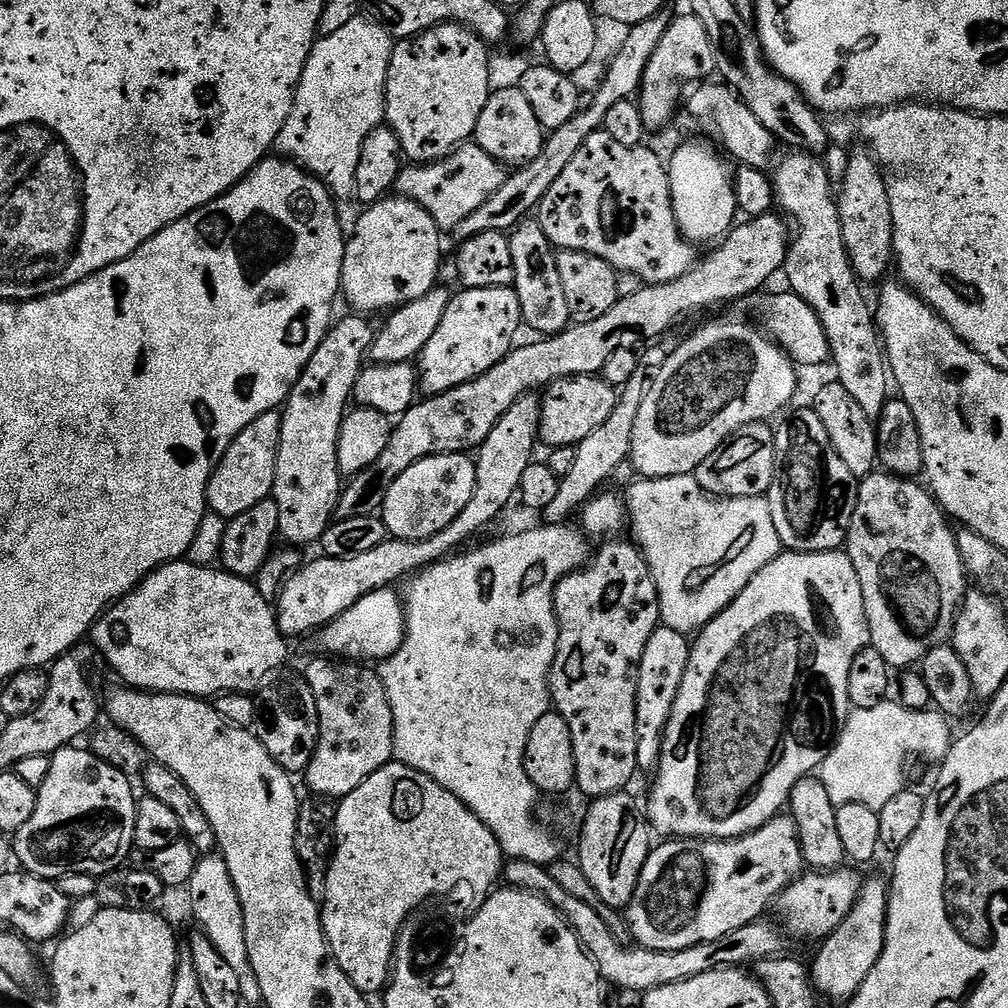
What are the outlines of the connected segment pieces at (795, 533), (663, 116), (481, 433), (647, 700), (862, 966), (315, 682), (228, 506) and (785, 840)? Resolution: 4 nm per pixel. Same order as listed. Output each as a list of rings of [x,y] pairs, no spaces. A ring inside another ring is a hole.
[[[810,406],[795,408],[774,428],[776,469],[772,485],[766,493],[770,518],[774,518],[774,530],[778,530],[778,538],[785,549],[793,552],[835,552],[845,547],[848,538],[848,527],[854,518],[858,478],[850,474],[850,469],[842,463],[842,458],[834,454],[834,446],[830,446],[826,426],[822,426],[816,411]]]
[[[691,14],[673,15],[666,34],[662,34],[662,42],[658,42],[658,50],[654,50],[650,63],[646,65],[646,74],[642,74],[638,103],[645,129],[652,133],[666,127],[675,118],[676,107],[679,104],[681,107],[682,97],[689,85],[707,81],[716,75],[714,42],[710,42],[710,34],[706,32],[706,26],[702,26],[702,18]]]
[[[780,214],[753,216],[743,222],[745,224],[737,223],[728,235],[713,247],[717,248],[705,260],[704,257],[697,259],[696,265],[686,274],[682,274],[680,278],[674,278],[674,282],[644,284],[636,294],[620,298],[608,313],[602,314],[602,318],[594,322],[572,324],[559,332],[557,336],[536,338],[533,344],[522,345],[521,343],[513,347],[509,356],[502,362],[498,362],[498,366],[490,366],[486,374],[475,376],[470,382],[452,388],[449,392],[443,392],[441,396],[429,396],[413,403],[412,407],[395,421],[390,434],[390,442],[386,442],[386,450],[382,450],[381,456],[371,466],[366,466],[366,470],[351,477],[343,485],[338,498],[335,519],[345,520],[346,518],[377,515],[384,507],[384,495],[388,493],[390,485],[398,478],[402,478],[402,474],[410,470],[414,462],[422,458],[455,452],[468,454],[479,449],[480,444],[486,442],[486,438],[490,438],[490,430],[498,426],[498,418],[502,418],[502,414],[506,414],[506,410],[510,410],[510,406],[514,406],[518,398],[535,393],[541,386],[552,384],[561,376],[597,375],[602,370],[602,366],[606,366],[606,358],[610,358],[614,350],[636,348],[643,340],[648,340],[646,342],[659,341],[659,336],[666,335],[674,324],[678,323],[683,316],[690,315],[691,312],[704,312],[707,308],[714,307],[715,304],[728,304],[731,300],[740,300],[743,296],[750,295],[751,297],[759,293],[763,289],[760,287],[775,272],[779,273],[784,267],[790,243],[790,224]]]
[[[659,627],[650,634],[646,650],[642,654],[642,666],[638,670],[638,690],[636,691],[636,737],[638,738],[637,765],[641,769],[655,769],[660,758],[660,743],[664,737],[664,727],[674,708],[674,698],[678,698],[678,686],[690,662],[690,640],[678,630]]]
[[[872,876],[863,881],[856,904],[846,914],[846,918],[830,935],[825,936],[816,957],[810,960],[812,987],[825,1001],[843,1005],[853,1000],[866,978],[870,978],[870,970],[878,966],[878,958],[882,958],[884,949],[884,929],[888,922],[888,898],[890,884],[887,879]]]
[[[323,658],[312,660],[308,669],[302,672],[308,685],[312,687],[314,702],[318,706],[318,746],[314,750],[314,758],[306,773],[308,784],[320,796],[349,796],[370,774],[374,774],[382,766],[393,759],[394,753],[394,718],[390,710],[390,702],[386,694],[386,686],[382,682],[379,671],[370,669],[360,662],[345,662],[340,658]]]
[[[279,411],[267,412],[254,418],[254,422],[250,422],[250,426],[246,426],[246,430],[242,430],[242,434],[234,438],[234,442],[230,442],[230,450],[226,450],[222,462],[218,462],[218,466],[212,471],[208,483],[208,506],[225,520],[246,514],[246,510],[271,497],[278,466],[280,418]]]
[[[788,814],[776,816],[758,830],[732,840],[668,838],[660,843],[664,844],[657,848],[655,845],[649,851],[634,898],[626,909],[628,928],[636,939],[633,941],[655,952],[686,950],[702,942],[714,942],[714,938],[722,938],[722,934],[730,934],[730,930],[738,930],[738,926],[761,919],[767,913],[764,911],[773,907],[776,897],[791,886],[805,867],[796,823]]]

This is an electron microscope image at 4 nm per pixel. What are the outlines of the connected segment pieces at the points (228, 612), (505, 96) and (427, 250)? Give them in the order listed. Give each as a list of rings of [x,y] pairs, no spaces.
[[[187,559],[163,564],[144,577],[135,590],[117,600],[97,620],[90,640],[95,651],[104,655],[105,662],[124,679],[121,681],[127,687],[197,698],[215,698],[225,692],[255,693],[276,674],[271,672],[278,671],[287,662],[289,644],[280,632],[275,607],[258,594],[252,580],[233,576],[216,566],[189,564]]]
[[[518,86],[499,88],[489,95],[486,106],[482,106],[474,142],[482,146],[482,150],[486,150],[490,158],[504,165],[505,169],[515,170],[526,166],[526,162],[534,162],[534,158],[538,158],[538,153],[542,151],[544,145],[546,130],[534,115],[534,109],[530,107],[526,94],[522,94]]]
[[[399,194],[367,205],[363,211],[344,245],[340,287],[343,299],[348,299],[352,307],[349,309],[360,314],[387,313],[437,287],[442,233],[434,218],[422,206]]]

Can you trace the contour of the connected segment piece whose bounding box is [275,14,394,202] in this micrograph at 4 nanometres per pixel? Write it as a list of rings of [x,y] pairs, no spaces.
[[[364,14],[356,15],[335,34],[320,36],[306,58],[290,118],[276,139],[275,151],[317,176],[337,201],[355,197],[354,174],[358,174],[362,142],[385,123],[384,87],[393,47],[394,37]]]

